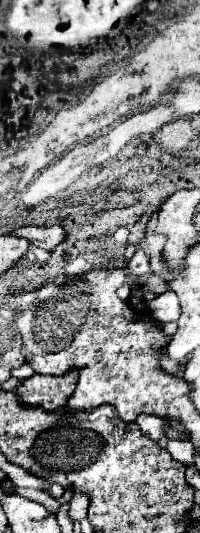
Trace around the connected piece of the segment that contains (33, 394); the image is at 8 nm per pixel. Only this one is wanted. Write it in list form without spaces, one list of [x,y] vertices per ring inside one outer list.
[[[70,369],[60,377],[50,375],[32,375],[24,383],[18,385],[18,395],[26,405],[38,405],[46,411],[62,409],[72,397],[78,383],[78,369]]]

